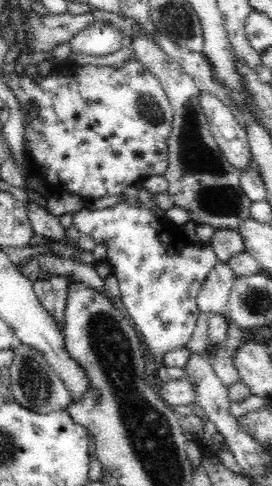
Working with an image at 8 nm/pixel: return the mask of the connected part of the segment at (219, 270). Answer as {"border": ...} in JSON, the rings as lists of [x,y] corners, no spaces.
{"border":[[[218,262],[208,273],[202,290],[196,298],[200,312],[213,315],[224,313],[227,310],[227,298],[229,290],[236,278],[227,263]]]}

